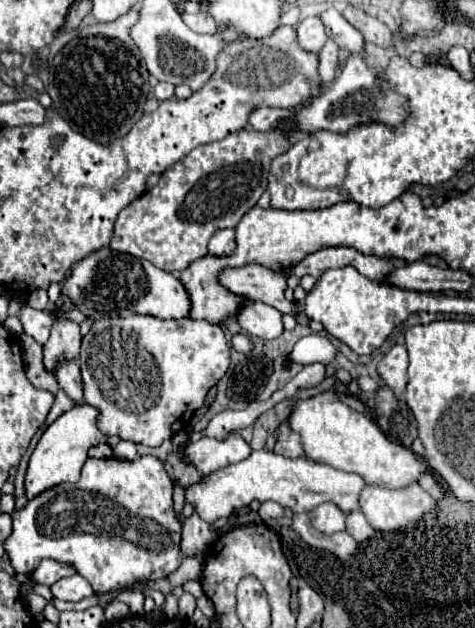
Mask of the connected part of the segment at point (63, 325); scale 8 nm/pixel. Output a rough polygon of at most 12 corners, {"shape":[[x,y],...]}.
{"shape":[[55,319],[43,345],[43,365],[55,373],[61,361],[79,359],[79,325]]}

